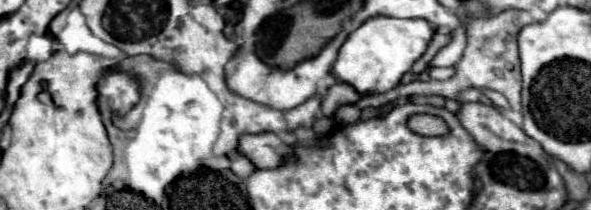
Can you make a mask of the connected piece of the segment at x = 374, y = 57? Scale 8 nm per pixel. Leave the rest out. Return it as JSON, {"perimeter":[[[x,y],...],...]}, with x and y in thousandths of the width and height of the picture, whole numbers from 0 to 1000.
{"perimeter":[[[629,81],[613,129],[606,129],[572,243],[565,300],[565,348],[572,386],[592,395],[609,452],[650,443],[673,405],[677,367],[694,338],[701,290],[707,290],[734,167],[731,119],[721,90],[663,90],[663,81]]]}

